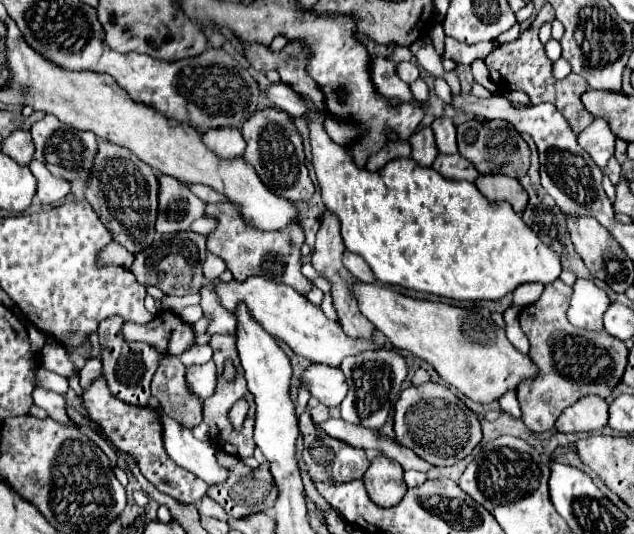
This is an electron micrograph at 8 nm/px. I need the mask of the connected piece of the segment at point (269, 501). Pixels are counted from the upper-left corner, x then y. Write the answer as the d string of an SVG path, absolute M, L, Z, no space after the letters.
M217 454L219 464L223 464L225 468L231 468L231 476L227 478L227 484L221 484L219 488L209 488L207 494L225 508L225 512L233 518L245 518L257 512L271 512L275 498L277 498L277 486L273 482L273 476L269 472L269 464L263 462L257 468L247 468L243 466L237 458L229 456L229 454Z

